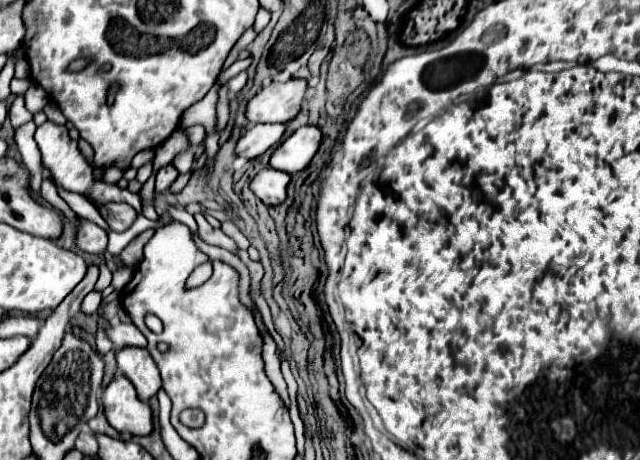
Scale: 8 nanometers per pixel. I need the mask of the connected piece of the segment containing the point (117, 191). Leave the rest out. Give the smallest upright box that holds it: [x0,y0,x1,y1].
[35,120,141,212]

